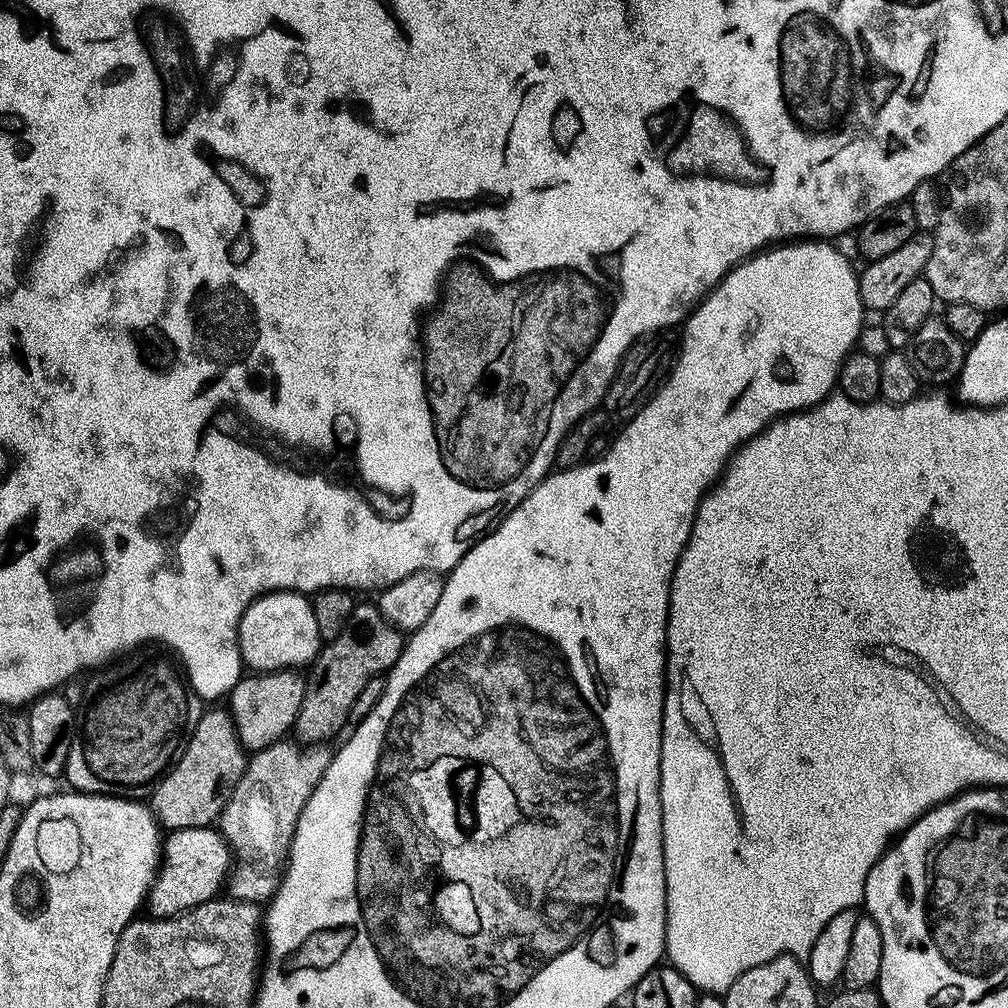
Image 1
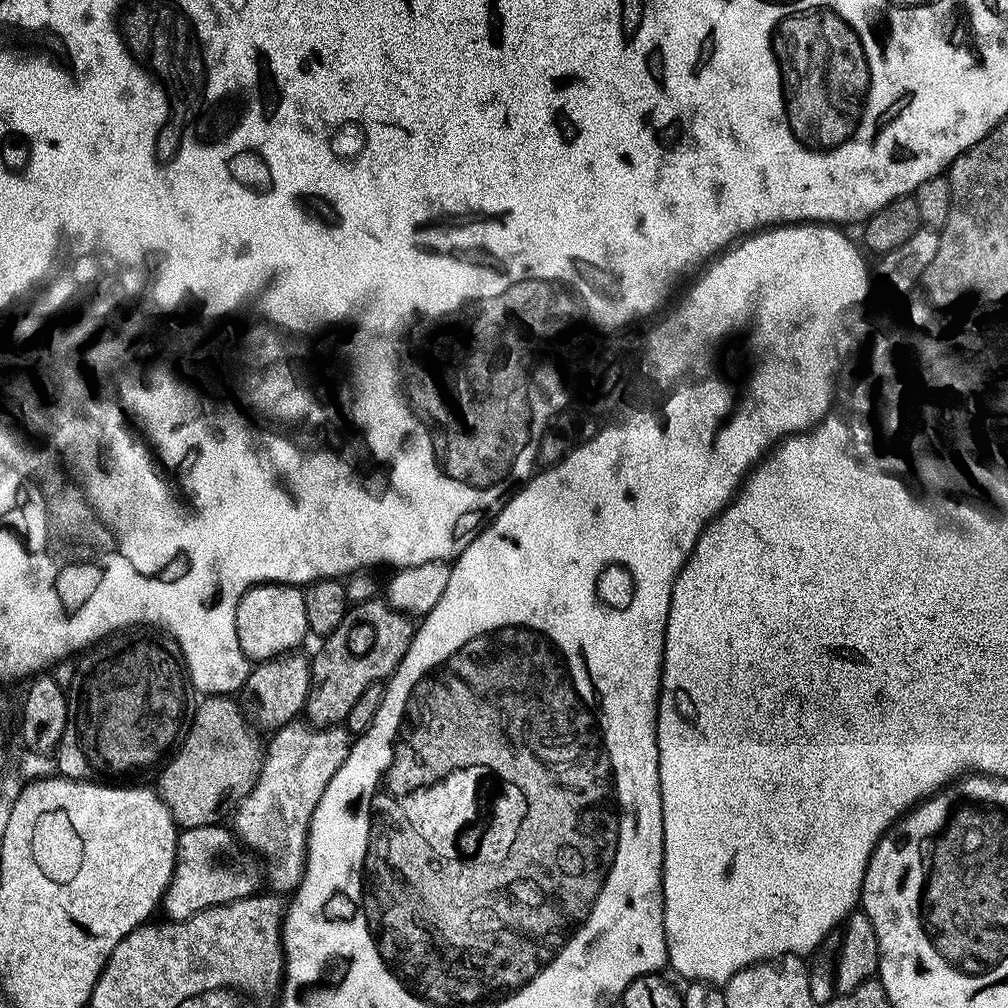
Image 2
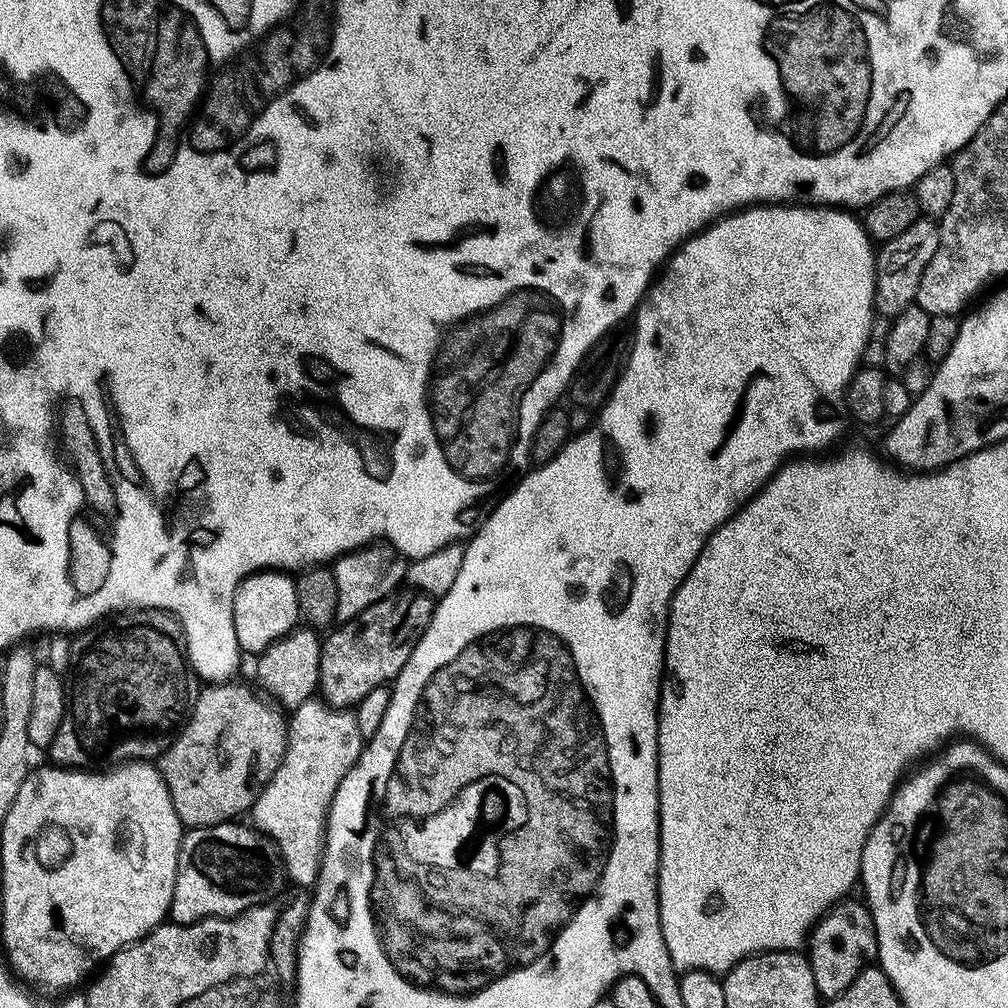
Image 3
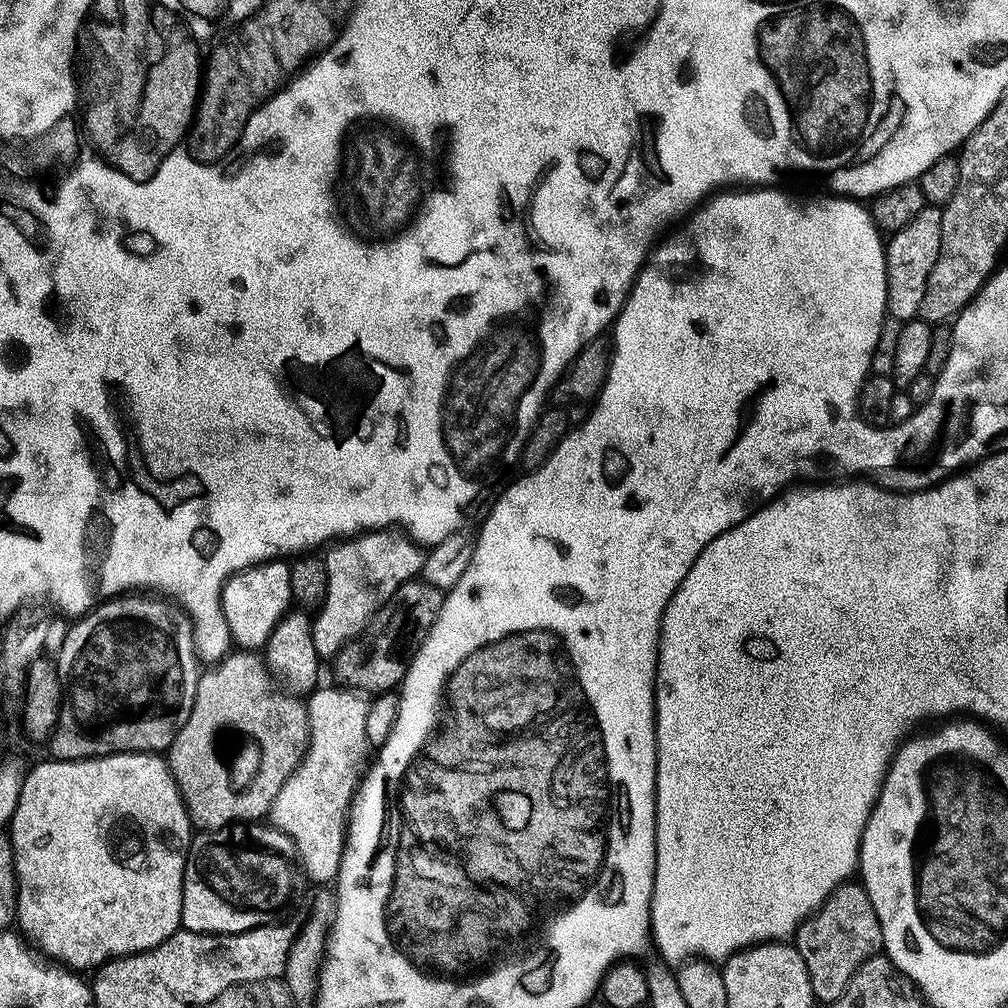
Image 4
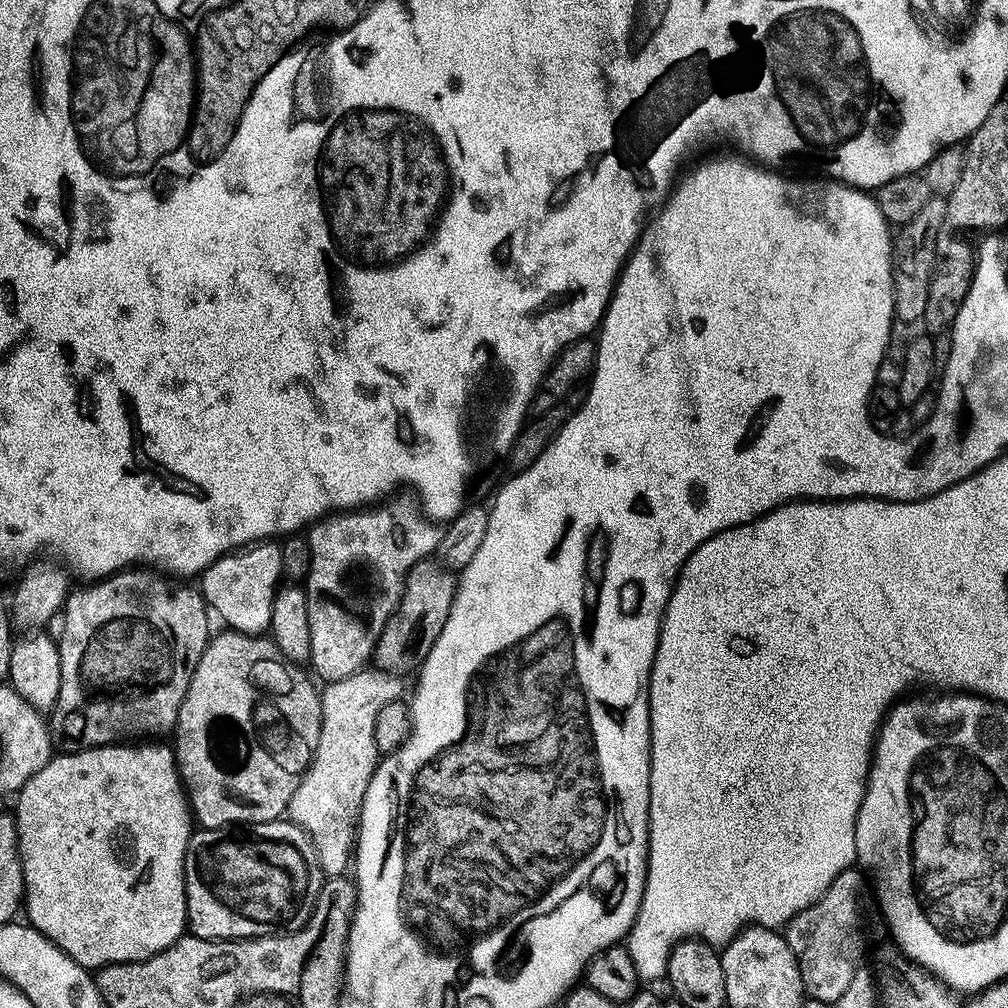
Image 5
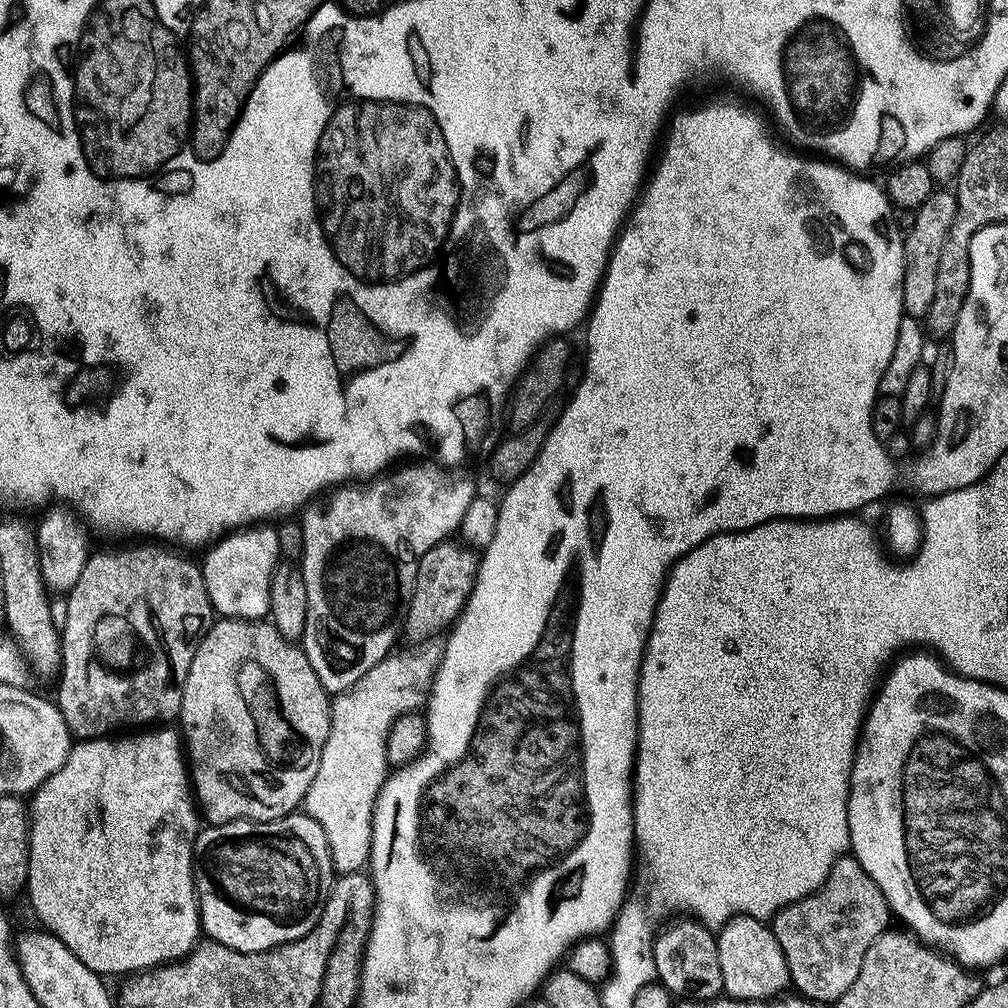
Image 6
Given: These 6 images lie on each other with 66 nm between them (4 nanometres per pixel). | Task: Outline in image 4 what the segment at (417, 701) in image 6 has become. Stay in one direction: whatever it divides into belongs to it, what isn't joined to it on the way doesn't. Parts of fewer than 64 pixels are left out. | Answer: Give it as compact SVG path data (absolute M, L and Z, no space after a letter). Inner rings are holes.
M347 686L324 687L317 687L307 697L308 749L282 790L278 790L270 813L271 827L291 838L303 875L305 872L314 883L320 884L316 886L331 885L336 879L348 827L348 809L370 763L366 734L369 697Z

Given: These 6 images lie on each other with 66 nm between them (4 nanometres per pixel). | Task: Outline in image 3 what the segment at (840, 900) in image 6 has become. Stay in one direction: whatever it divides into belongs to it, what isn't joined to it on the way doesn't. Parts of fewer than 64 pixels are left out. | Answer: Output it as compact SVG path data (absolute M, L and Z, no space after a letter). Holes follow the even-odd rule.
M845 898L832 905L821 916L806 941L806 955L814 970L816 989L825 1001L833 1000L862 970L869 967L877 959L878 938L874 918L870 914L867 903L859 899Z

